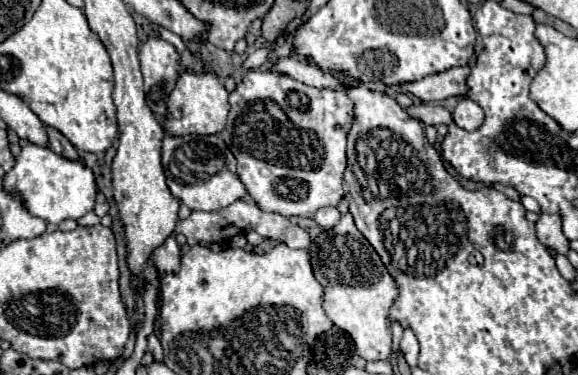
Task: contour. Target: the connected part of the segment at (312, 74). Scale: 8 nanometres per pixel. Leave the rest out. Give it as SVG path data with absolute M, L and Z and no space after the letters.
M276 58L276 62L270 66L272 72L288 74L290 78L296 78L298 82L304 82L308 86L316 86L320 90L342 90L344 80L336 72L324 72L308 62L300 62L296 58Z

